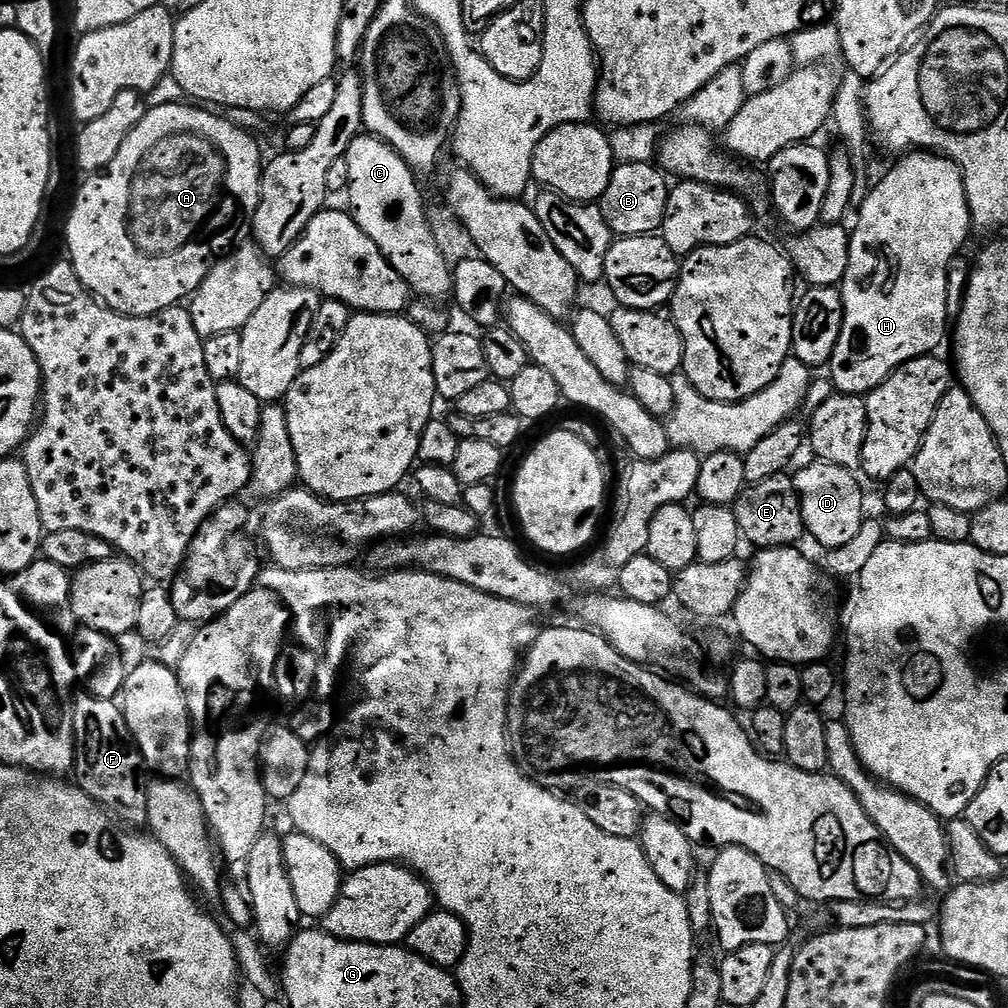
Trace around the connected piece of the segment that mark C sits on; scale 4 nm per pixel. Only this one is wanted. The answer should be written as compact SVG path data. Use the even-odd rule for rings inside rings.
M361 132L350 142L343 159L347 162L346 196L349 196L350 202L348 210L358 223L359 229L378 246L386 260L402 275L415 295L434 302L439 301L438 298L449 297L453 293L453 271L430 228L424 198L414 178L415 171L388 143L369 132Z

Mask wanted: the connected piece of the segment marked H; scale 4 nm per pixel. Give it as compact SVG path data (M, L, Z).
M913 150L901 155L900 160L884 177L873 183L871 192L865 200L865 204L858 209L860 217L856 220L856 229L851 229L848 241L850 242L850 266L846 266L844 283L839 285L840 296L844 300L844 317L842 318L842 330L838 334L838 346L834 346L834 354L830 361L832 368L832 384L837 393L846 396L859 396L872 392L885 378L896 368L901 368L906 362L910 362L919 356L927 356L937 351L936 347L944 340L944 335L950 332L950 312L948 316L948 270L952 267L960 247L968 240L968 235L974 232L970 206L966 198L966 186L964 175L960 173L959 166L946 156L927 150Z

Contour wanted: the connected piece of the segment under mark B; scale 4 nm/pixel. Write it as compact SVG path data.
M617 163L612 169L610 186L606 186L606 194L598 202L613 237L651 236L663 229L670 191L667 179L669 180L669 177L655 163Z

